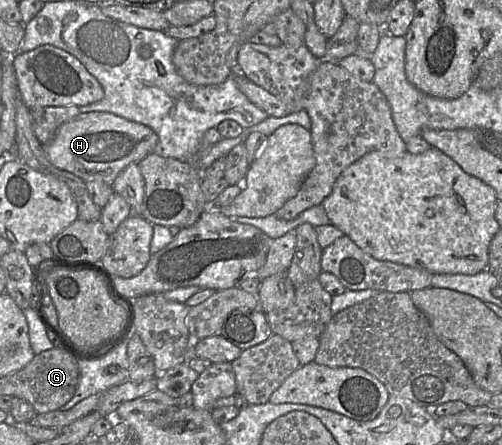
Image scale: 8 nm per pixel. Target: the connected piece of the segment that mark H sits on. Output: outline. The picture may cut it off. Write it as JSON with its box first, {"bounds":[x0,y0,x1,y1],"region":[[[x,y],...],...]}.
{"bounds":[43,112,157,186],"region":[[[110,112],[79,114],[63,123],[54,139],[43,149],[49,161],[86,181],[101,181],[112,186],[116,177],[131,163],[138,163],[153,150],[157,134],[148,126]]]}

